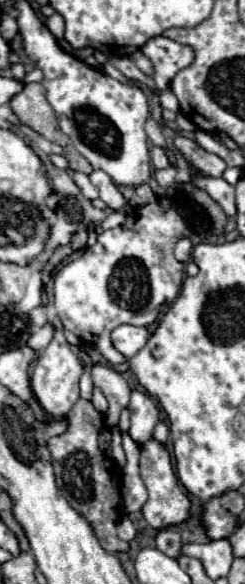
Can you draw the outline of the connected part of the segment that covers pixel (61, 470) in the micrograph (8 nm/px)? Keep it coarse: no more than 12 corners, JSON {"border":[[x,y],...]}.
{"border":[[78,398],[48,440],[58,490],[106,552],[116,536],[120,468],[98,448],[104,416]]}

